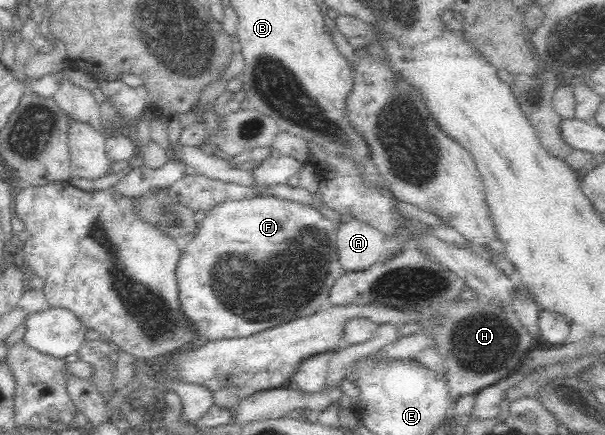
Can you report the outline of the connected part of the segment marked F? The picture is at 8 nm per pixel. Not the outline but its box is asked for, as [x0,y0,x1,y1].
[177,195,343,341]

